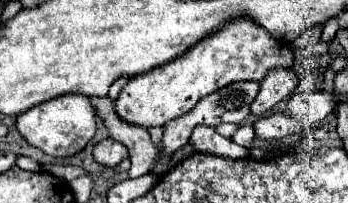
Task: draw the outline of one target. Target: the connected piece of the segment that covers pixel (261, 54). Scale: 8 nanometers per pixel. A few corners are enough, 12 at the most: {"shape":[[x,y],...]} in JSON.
{"shape":[[232,21],[132,77],[116,115],[164,127],[234,81],[292,69],[290,45]]}

